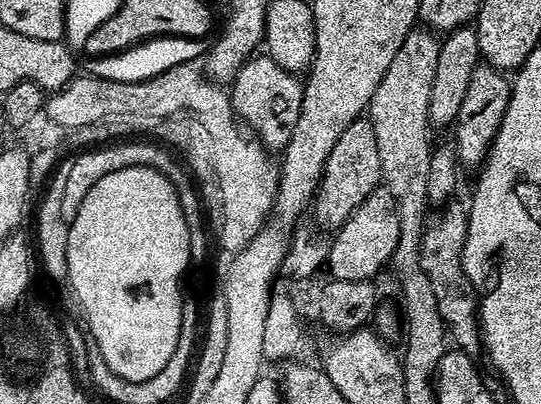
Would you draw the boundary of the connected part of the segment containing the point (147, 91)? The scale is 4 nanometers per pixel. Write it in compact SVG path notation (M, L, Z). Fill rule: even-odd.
M193 63L172 66L171 69L164 70L163 73L156 74L144 81L108 81L102 77L89 76L87 74L75 75L74 79L66 85L65 88L59 88L47 99L44 105L45 119L50 119L58 128L66 128L65 130L73 130L78 127L88 126L89 124L105 125L108 121L115 120L120 128L131 128L134 132L147 132L150 136L155 136L155 141L161 142L163 145L175 148L176 151L182 152L185 167L192 173L193 179L196 181L197 191L200 193L201 203L204 205L205 215L208 217L208 228L218 239L220 247L226 251L226 254L233 254L244 250L248 246L248 242L252 242L252 238L256 238L256 234L267 222L271 208L274 207L274 199L278 193L278 174L280 171L279 165L270 161L271 153L264 147L262 141L257 136L251 134L245 127L240 126L240 121L234 114L234 107L230 105L230 98L227 89L221 83L215 82L207 78L201 71L196 70L197 67Z

